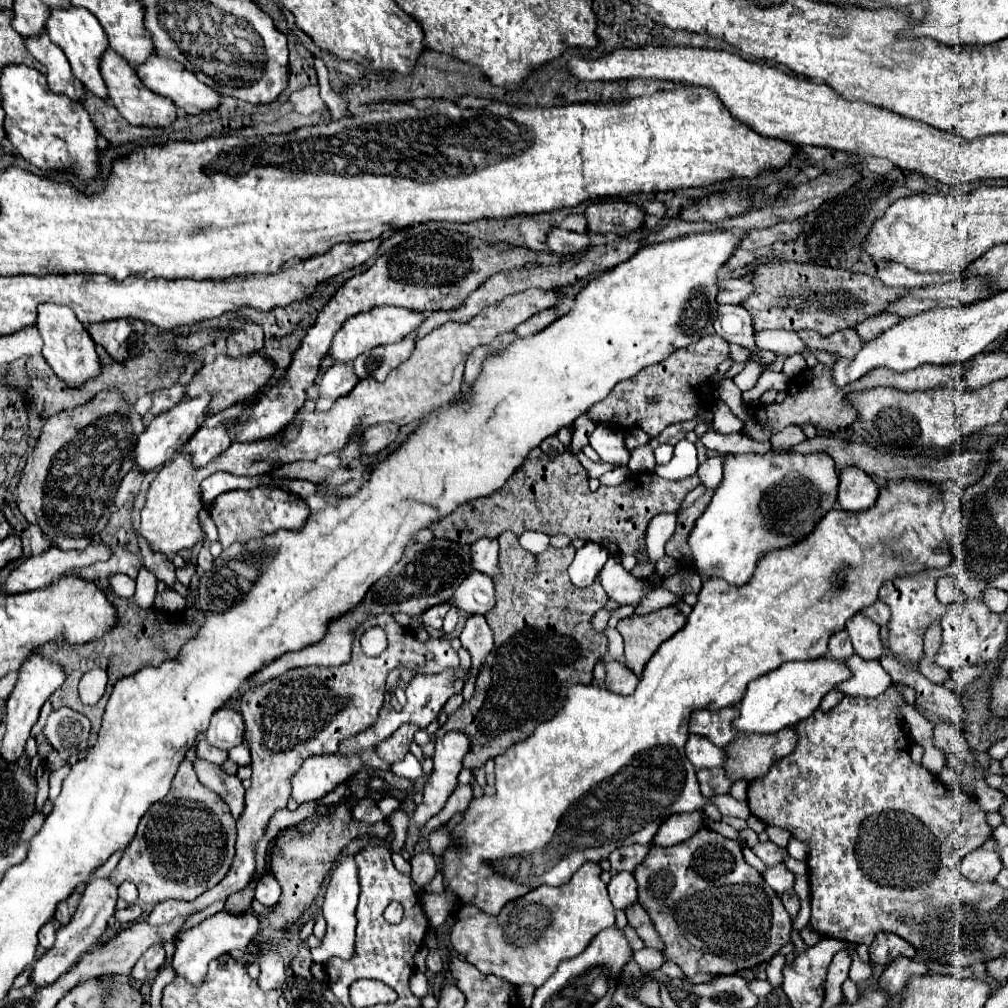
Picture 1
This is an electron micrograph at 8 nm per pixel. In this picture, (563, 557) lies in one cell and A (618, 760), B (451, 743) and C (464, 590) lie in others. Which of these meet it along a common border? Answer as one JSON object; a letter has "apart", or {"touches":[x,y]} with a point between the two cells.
{"A":{"touches":[545,720]},"B":{"touches":[449,732]},"C":{"touches":[495,597]}}

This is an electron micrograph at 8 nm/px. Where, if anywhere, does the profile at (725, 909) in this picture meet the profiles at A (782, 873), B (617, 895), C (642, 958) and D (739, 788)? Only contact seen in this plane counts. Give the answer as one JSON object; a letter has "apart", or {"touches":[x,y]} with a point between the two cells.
{"A":{"touches":[768,885]},"B":{"touches":[637,885]},"C":{"touches":[663,956]},"D":"apart"}

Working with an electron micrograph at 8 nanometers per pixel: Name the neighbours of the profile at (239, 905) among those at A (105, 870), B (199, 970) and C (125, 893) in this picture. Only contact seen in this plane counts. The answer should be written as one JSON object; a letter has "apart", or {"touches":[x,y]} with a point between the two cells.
{"A":"apart","B":{"touches":[236,914]},"C":"apart"}

